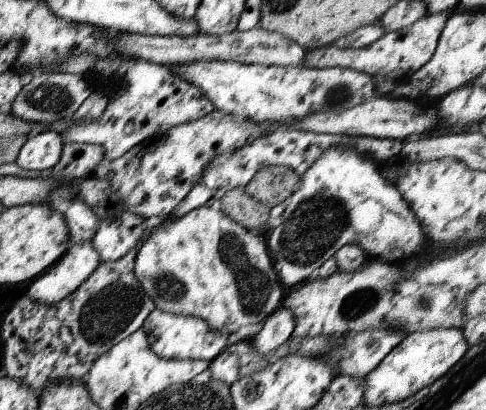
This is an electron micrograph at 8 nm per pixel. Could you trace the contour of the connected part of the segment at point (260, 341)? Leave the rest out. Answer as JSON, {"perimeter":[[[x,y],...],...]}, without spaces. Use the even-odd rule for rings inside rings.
{"perimeter":[[[280,307],[260,327],[248,335],[258,353],[266,355],[291,338],[295,330],[293,311]]]}

